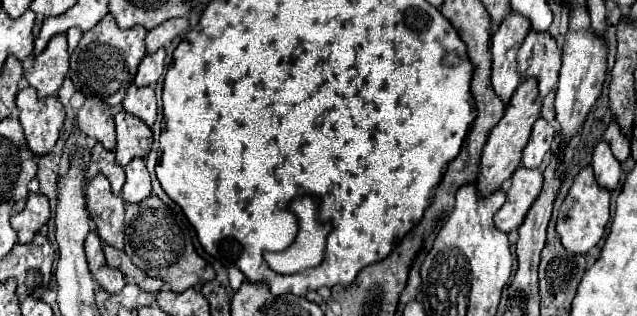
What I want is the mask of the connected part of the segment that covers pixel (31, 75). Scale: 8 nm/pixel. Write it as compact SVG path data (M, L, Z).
M57 34L49 40L45 50L35 56L31 72L25 72L25 80L37 90L39 98L57 94L63 78L69 70L69 52L65 34Z

